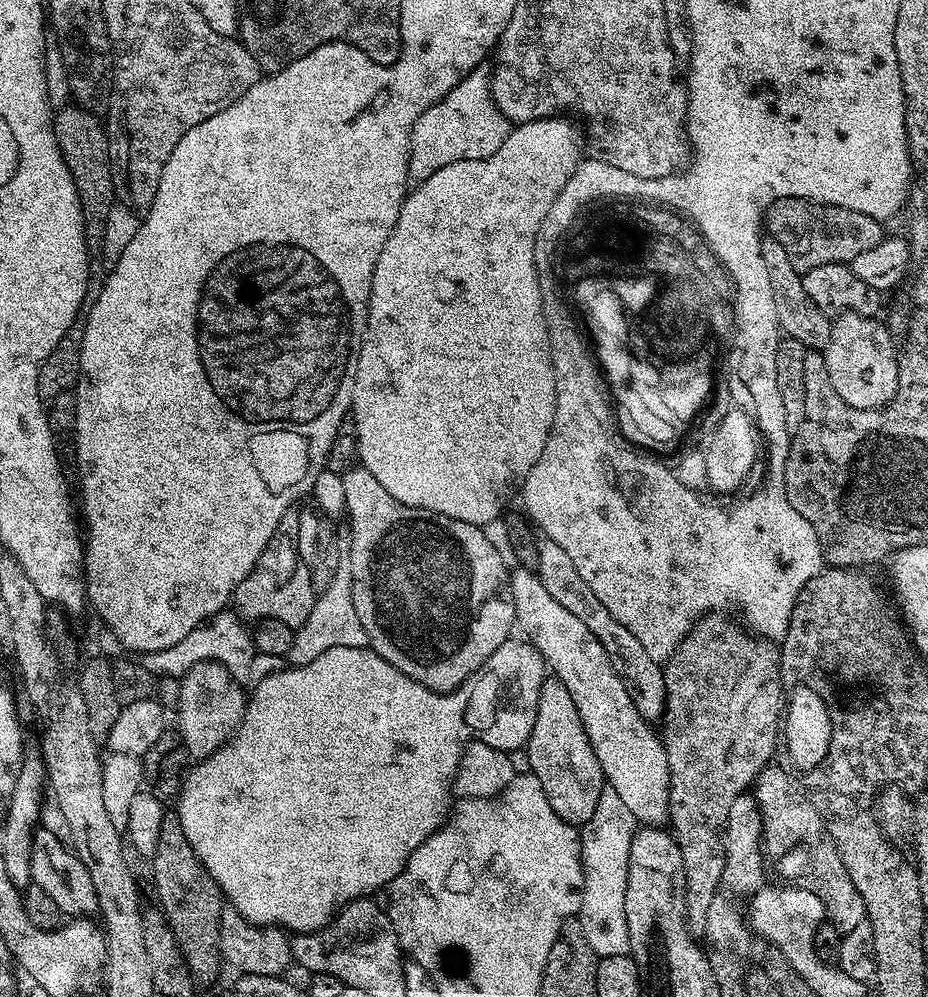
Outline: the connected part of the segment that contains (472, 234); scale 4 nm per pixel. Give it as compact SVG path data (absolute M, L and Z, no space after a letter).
M561 114L517 124L494 154L481 160L450 162L450 166L434 170L430 178L415 185L405 196L398 222L394 222L394 230L390 230L382 254L378 254L368 299L368 322L356 363L350 416L356 421L359 463L378 478L378 483L389 494L394 494L394 498L406 506L437 512L458 522L488 526L491 520L501 519L504 503L515 492L517 495L534 462L538 462L542 450L546 450L546 438L552 429L556 409L556 375L536 273L536 235L546 214L550 214L550 206L554 206L558 194L582 162L580 148L582 152L586 140L581 129L579 132L568 119L567 115Z

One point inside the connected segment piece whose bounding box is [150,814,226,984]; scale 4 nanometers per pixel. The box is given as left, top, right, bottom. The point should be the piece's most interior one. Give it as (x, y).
(191, 902)

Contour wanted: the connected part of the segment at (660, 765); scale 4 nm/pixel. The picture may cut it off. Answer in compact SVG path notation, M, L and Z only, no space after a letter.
M517 567L510 576L510 594L519 631L525 632L521 633L536 647L547 671L566 686L574 706L578 706L578 718L582 718L594 758L602 766L605 785L621 796L641 825L663 825L670 802L670 762L664 741L650 721L635 709L601 643L581 619L553 599L535 571Z

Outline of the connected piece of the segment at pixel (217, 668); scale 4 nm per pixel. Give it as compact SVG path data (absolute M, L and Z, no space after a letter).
M213 660L198 662L185 676L179 677L180 684L180 714L178 716L177 729L183 739L183 744L188 750L189 757L194 760L201 760L212 756L233 735L239 724L244 719L244 705L246 703L246 692L243 692L241 681L236 680L222 666Z

